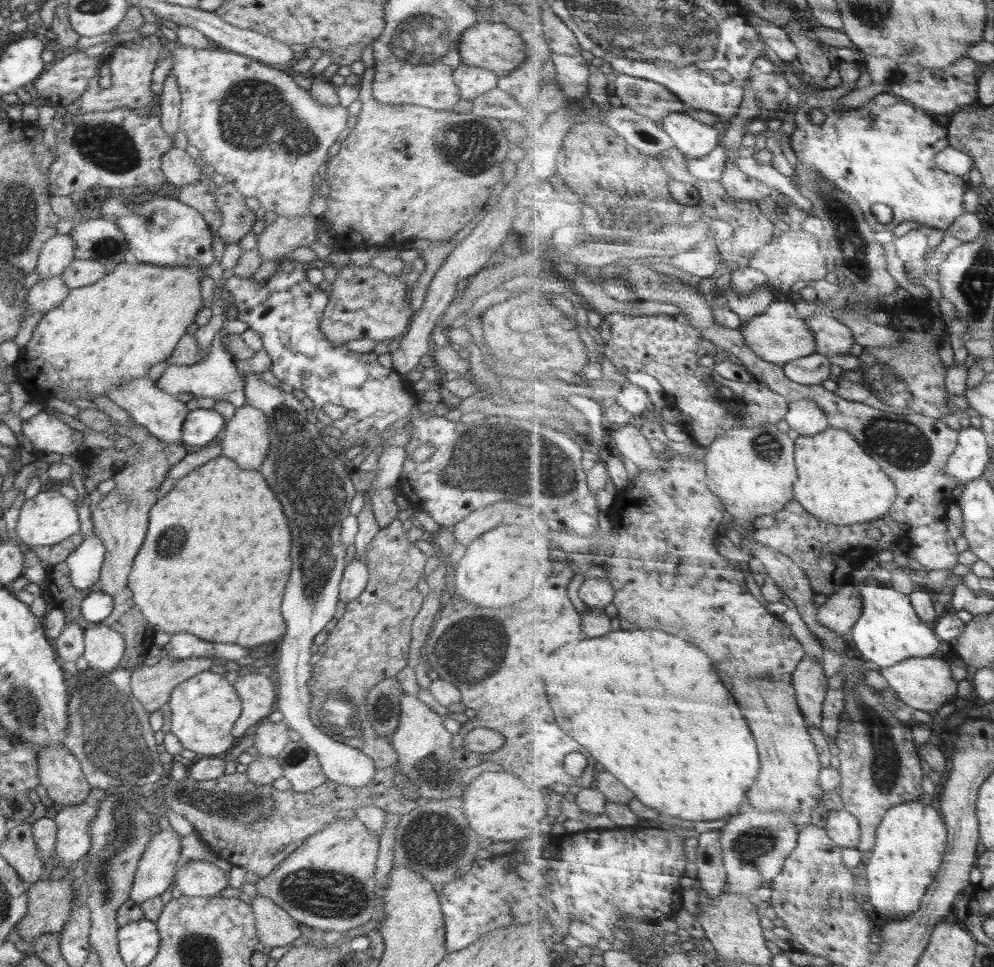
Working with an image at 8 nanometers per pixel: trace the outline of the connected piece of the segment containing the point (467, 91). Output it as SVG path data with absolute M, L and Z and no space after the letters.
M460 63L453 72L453 81L460 89L461 98L474 100L477 96L497 87L498 77L495 72L485 68L468 66Z

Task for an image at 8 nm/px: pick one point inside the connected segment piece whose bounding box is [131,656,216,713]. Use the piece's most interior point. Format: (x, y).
(153, 682)

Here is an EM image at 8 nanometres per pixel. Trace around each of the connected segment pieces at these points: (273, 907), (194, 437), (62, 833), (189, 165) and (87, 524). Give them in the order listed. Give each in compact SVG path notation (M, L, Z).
M258 895L252 897L250 907L257 922L259 942L273 949L294 942L307 931L272 901L271 898Z
M214 408L190 411L182 425L182 442L204 447L225 429L224 421L224 417Z
M82 802L65 806L53 818L57 826L55 850L62 868L70 866L91 849L91 822L95 819L97 805Z
M172 148L162 156L162 173L165 180L174 185L176 189L184 186L192 186L196 182L201 182L201 168L194 160L194 153L191 150L182 148Z
M87 495L82 501L82 505L77 507L79 521L81 522L80 534L83 536L83 541L65 560L71 570L72 584L80 590L87 589L98 582L106 552L102 540L93 531L94 525L89 509L90 501L89 495Z

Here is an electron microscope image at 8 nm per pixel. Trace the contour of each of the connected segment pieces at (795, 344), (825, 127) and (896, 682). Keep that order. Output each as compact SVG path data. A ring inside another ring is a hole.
M774 302L764 314L751 318L744 325L743 333L747 344L760 356L773 363L785 365L818 352L818 336L792 302Z
M873 98L857 109L840 109L838 103L838 99L834 99L830 104L800 106L796 114L798 128L791 142L799 163L814 165L814 170L822 174L832 186L850 194L852 199L860 203L860 208L865 212L866 222L878 232L894 230L906 221L948 232L950 226L967 213L964 208L964 195L969 190L967 177L944 172L935 162L940 152L950 146L949 129L940 126L933 114L926 109L902 98L891 106L879 105L876 98ZM814 108L822 108L828 114L823 123L814 124L810 119L810 112ZM880 203L886 204L895 214L890 224L882 224L874 216L874 206Z
M912 658L896 664L892 668L882 668L881 674L889 681L891 687L898 692L900 700L914 708L930 711L938 710L945 704L956 702L958 699L958 684L954 679L952 668L941 658Z

